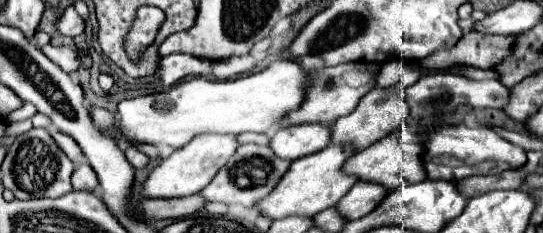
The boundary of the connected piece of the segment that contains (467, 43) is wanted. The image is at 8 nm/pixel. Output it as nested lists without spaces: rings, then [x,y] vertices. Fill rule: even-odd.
[[[466,31],[460,43],[452,47],[452,51],[436,51],[436,55],[430,55],[428,59],[420,59],[416,63],[432,69],[446,69],[452,65],[490,69],[512,55],[514,43],[516,35],[482,35],[480,31]]]

